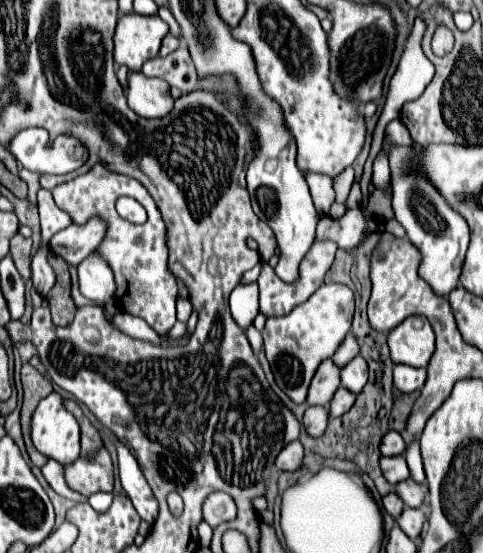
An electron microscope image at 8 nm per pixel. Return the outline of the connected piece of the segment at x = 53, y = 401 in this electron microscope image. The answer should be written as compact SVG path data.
M49 393L31 415L31 441L39 453L61 465L71 465L79 457L79 423L65 411L61 397Z

